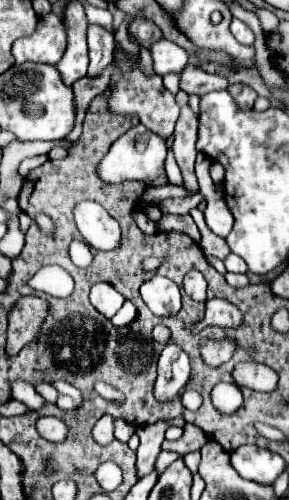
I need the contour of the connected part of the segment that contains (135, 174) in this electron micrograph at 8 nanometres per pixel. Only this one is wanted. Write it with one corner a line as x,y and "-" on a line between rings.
137,124
109,148
109,152
97,166
97,174
107,184
119,184
125,180
143,180
149,186
163,186
167,184
167,176
163,174
165,156
167,156
167,142
161,136
149,132
143,124

